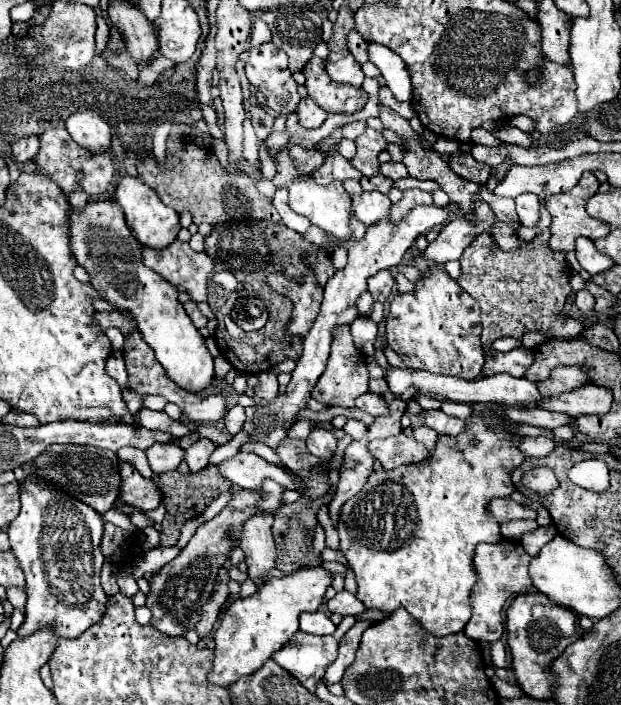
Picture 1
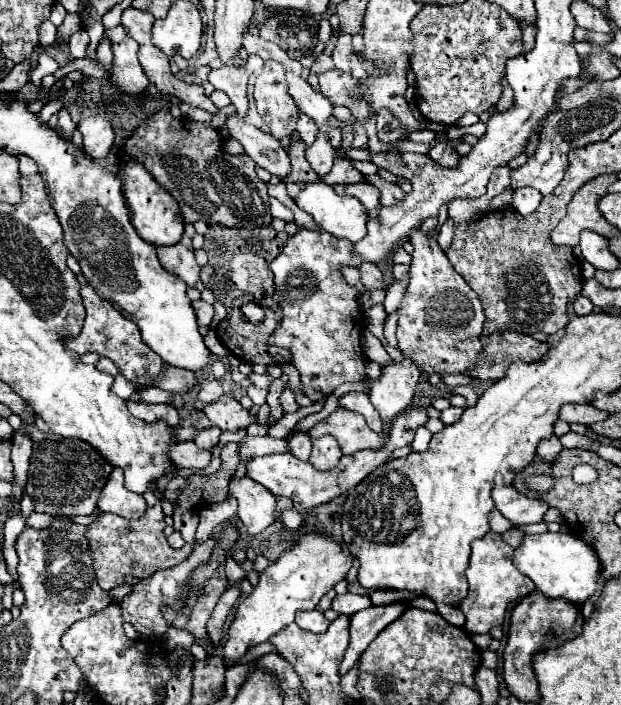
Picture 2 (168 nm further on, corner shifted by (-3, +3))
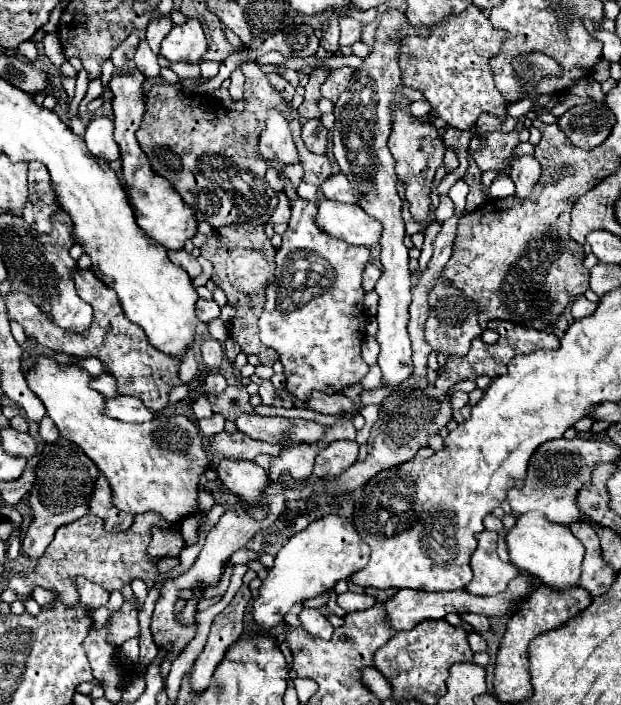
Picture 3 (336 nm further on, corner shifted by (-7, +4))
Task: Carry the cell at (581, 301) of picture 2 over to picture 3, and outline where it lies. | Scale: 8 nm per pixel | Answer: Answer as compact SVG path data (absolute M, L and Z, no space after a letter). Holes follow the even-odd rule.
M579 296L579 298L573 302L573 306L571 306L571 314L573 314L573 318L577 320L577 318L585 318L585 316L593 314L595 308L597 308L595 302L589 302L585 296Z

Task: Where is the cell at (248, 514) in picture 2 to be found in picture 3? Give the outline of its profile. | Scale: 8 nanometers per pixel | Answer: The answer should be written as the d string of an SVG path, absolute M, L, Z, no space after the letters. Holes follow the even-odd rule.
M223 460L219 464L219 478L225 488L243 500L249 506L257 506L263 490L269 484L267 472L257 466L255 462L237 462L237 460Z

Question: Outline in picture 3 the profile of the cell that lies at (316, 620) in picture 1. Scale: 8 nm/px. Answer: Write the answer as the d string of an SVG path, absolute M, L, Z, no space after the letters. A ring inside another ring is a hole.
M303 608L301 614L299 614L299 622L301 622L301 626L303 626L309 634L319 636L319 638L323 638L323 640L331 640L333 626L329 624L327 616L325 616L321 610Z

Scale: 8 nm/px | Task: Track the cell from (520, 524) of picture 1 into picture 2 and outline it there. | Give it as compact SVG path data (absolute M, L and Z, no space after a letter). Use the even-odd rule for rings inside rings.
M493 509L491 515L489 515L489 527L491 527L491 531L505 533L505 531L509 531L513 525L511 525L511 521L507 521L497 509Z

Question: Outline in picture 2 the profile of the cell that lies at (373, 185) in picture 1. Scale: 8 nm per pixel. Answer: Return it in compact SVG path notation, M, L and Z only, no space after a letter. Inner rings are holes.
M377 173L375 175L365 175L365 179L369 179L369 183L373 183L381 191L381 205L385 205L385 207L395 205L395 201L401 201L405 197L405 193L401 191L399 185L381 179Z

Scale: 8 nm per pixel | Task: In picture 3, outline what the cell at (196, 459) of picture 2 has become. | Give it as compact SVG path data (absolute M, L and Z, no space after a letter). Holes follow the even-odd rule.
M219 432L215 436L209 436L209 466L219 466L219 462L225 460L253 460L257 454L271 454L277 456L283 446L281 444L269 444L251 440L249 436L243 436L243 432L227 434Z

